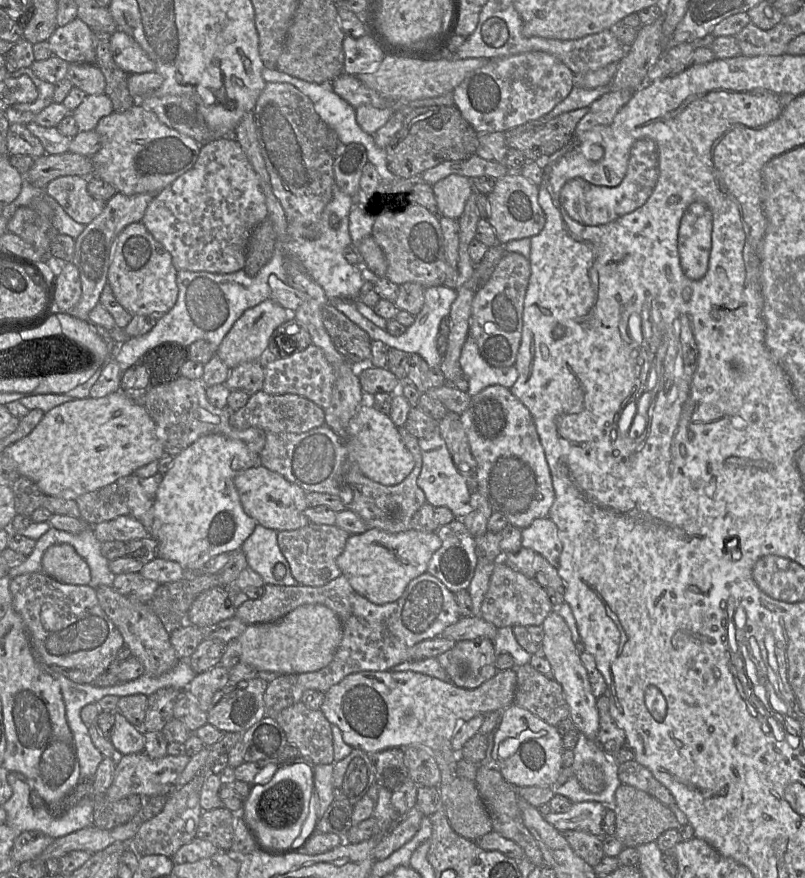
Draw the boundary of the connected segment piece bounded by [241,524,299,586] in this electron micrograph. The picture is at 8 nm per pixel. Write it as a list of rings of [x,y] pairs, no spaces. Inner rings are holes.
[[[257,524],[252,534],[242,544],[248,567],[257,572],[265,584],[296,586],[297,580],[291,574],[287,559],[282,554],[278,542],[277,531]],[[281,563],[285,567],[285,576],[282,579],[276,579],[274,576],[274,567]]]

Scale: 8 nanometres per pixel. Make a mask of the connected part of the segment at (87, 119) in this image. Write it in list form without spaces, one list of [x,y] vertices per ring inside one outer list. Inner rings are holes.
[[[104,94],[86,95],[82,103],[71,114],[79,131],[96,128],[99,120],[114,111],[111,99]]]

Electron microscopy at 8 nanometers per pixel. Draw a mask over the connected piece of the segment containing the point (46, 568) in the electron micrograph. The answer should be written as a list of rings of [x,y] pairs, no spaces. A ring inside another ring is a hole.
[[[70,544],[50,546],[42,557],[42,573],[72,585],[88,585],[91,573],[87,562]]]

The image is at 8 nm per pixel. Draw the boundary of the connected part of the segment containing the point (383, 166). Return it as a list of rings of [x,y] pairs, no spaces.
[[[266,67],[262,71],[262,77],[266,83],[289,83],[296,87],[299,91],[310,98],[317,114],[328,128],[336,133],[341,144],[359,143],[363,145],[367,152],[368,161],[375,166],[381,180],[390,182],[397,178],[397,176],[392,174],[387,167],[386,150],[375,144],[373,135],[370,135],[361,129],[356,121],[355,108],[334,92],[331,83],[317,84],[307,82],[290,76],[278,69],[268,69]]]

